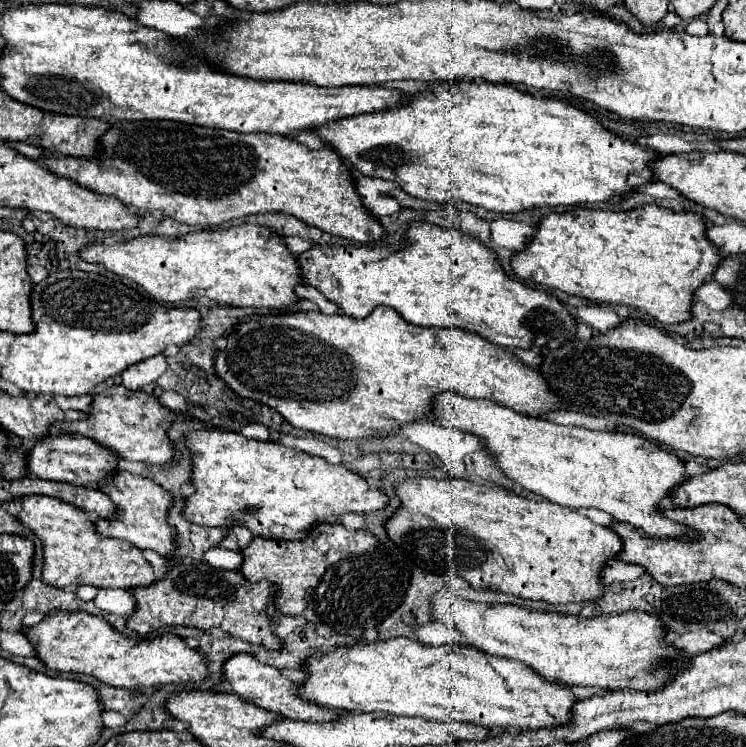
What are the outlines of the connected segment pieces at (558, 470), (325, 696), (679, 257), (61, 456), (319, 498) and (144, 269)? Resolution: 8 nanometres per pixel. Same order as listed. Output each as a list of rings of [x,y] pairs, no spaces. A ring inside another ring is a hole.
[[[444,392],[434,398],[434,422],[482,438],[494,462],[508,478],[554,504],[574,510],[598,508],[618,522],[638,526],[648,536],[656,538],[672,538],[674,534],[676,538],[694,536],[694,530],[686,524],[664,518],[658,506],[662,494],[670,488],[674,490],[674,484],[686,472],[684,460],[640,434],[594,432],[578,426],[562,426],[546,418],[522,416],[512,408],[488,400],[462,398],[454,392]]]
[[[392,638],[392,640],[378,640],[374,644],[356,644],[350,648],[336,648],[330,650],[328,654],[314,654],[308,660],[306,666],[306,680],[302,686],[302,698],[310,700],[310,702],[318,702],[318,704],[326,704],[328,708],[338,708],[344,712],[388,712],[388,714],[396,714],[396,716],[418,716],[418,718],[426,718],[426,720],[436,720],[436,722],[446,722],[446,720],[458,720],[458,722],[470,722],[470,724],[480,724],[484,728],[490,730],[508,730],[510,726],[520,726],[520,728],[530,728],[530,730],[540,730],[540,728],[552,728],[552,726],[566,726],[572,722],[572,706],[576,702],[576,696],[570,692],[568,686],[560,684],[560,682],[552,682],[546,680],[544,676],[536,674],[530,666],[516,662],[516,660],[508,660],[508,658],[498,658],[492,654],[486,654],[478,648],[452,648],[452,646],[426,646],[426,644],[418,644],[416,640],[410,638]]]
[[[646,204],[642,208],[620,212],[580,208],[580,214],[548,214],[538,224],[528,248],[514,254],[512,268],[530,284],[558,288],[566,294],[598,304],[624,304],[640,308],[662,324],[680,324],[692,318],[694,292],[712,278],[720,262],[720,250],[706,238],[706,222],[702,214],[672,212],[658,208],[656,204]]]
[[[60,434],[60,436],[42,438],[28,452],[28,470],[34,476],[44,478],[44,480],[68,482],[74,486],[96,488],[96,490],[106,482],[106,478],[114,474],[114,470],[118,470],[118,462],[120,458],[116,456],[116,452],[80,434]]]
[[[194,430],[188,434],[186,444],[194,454],[192,484],[198,488],[198,492],[186,500],[184,514],[188,520],[194,520],[194,524],[214,528],[246,526],[262,538],[304,540],[318,524],[334,524],[342,514],[348,512],[368,514],[382,510],[390,502],[382,490],[372,488],[362,476],[350,472],[346,466],[330,464],[320,456],[286,448],[280,442],[248,440],[238,432],[224,430]]]
[[[260,224],[200,230],[184,238],[142,236],[114,246],[92,244],[80,256],[86,262],[102,264],[110,272],[134,280],[154,300],[166,304],[204,296],[222,306],[284,310],[300,300],[294,288],[304,282],[298,258],[286,248],[276,230]]]

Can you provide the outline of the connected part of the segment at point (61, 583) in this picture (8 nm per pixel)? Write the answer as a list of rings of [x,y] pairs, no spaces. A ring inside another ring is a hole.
[[[52,496],[22,498],[20,522],[30,526],[44,544],[44,582],[56,588],[90,584],[96,588],[138,588],[156,582],[150,562],[130,542],[96,532],[94,520],[74,504]]]

